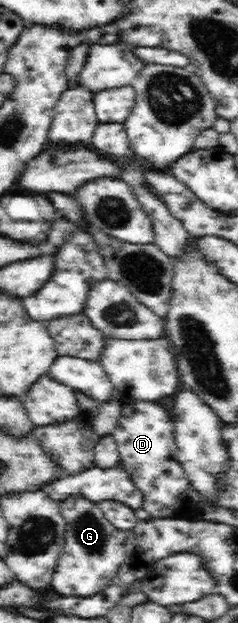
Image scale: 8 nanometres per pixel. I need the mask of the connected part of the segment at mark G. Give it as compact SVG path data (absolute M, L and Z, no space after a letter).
M69 494L59 505L67 526L63 551L52 578L52 588L62 595L77 597L98 594L110 587L126 560L126 531L118 530L104 516L98 503L82 495Z

